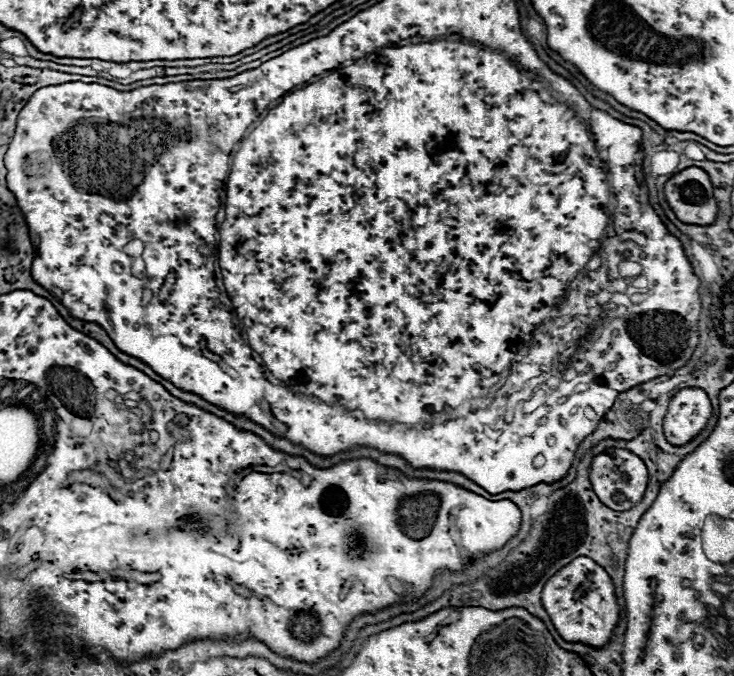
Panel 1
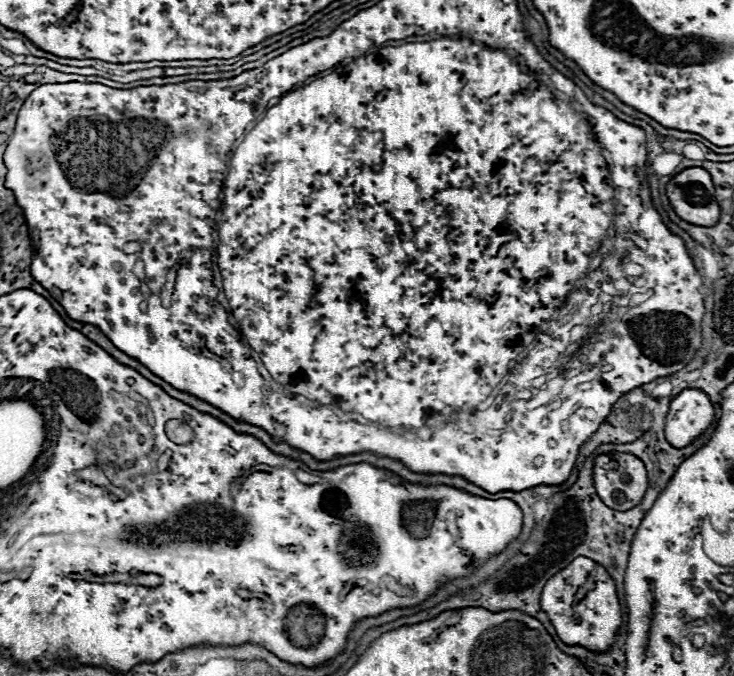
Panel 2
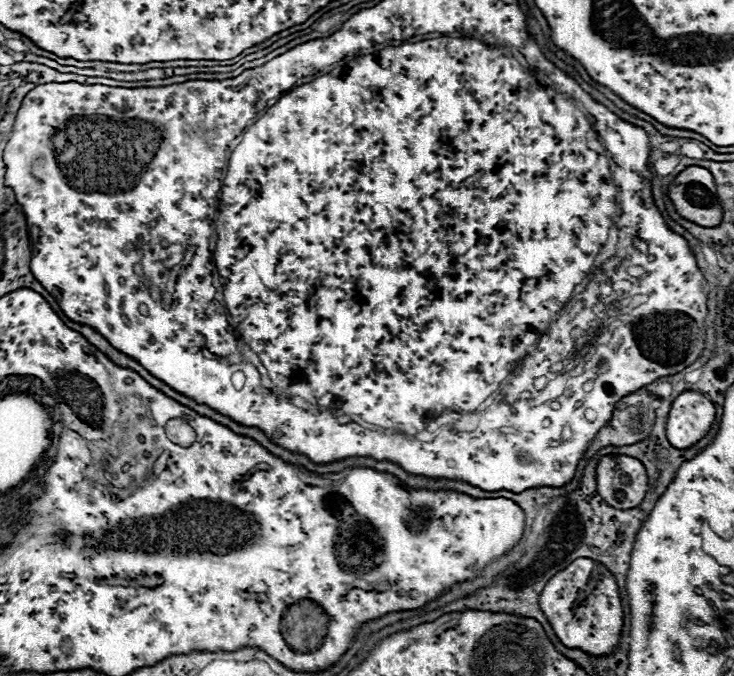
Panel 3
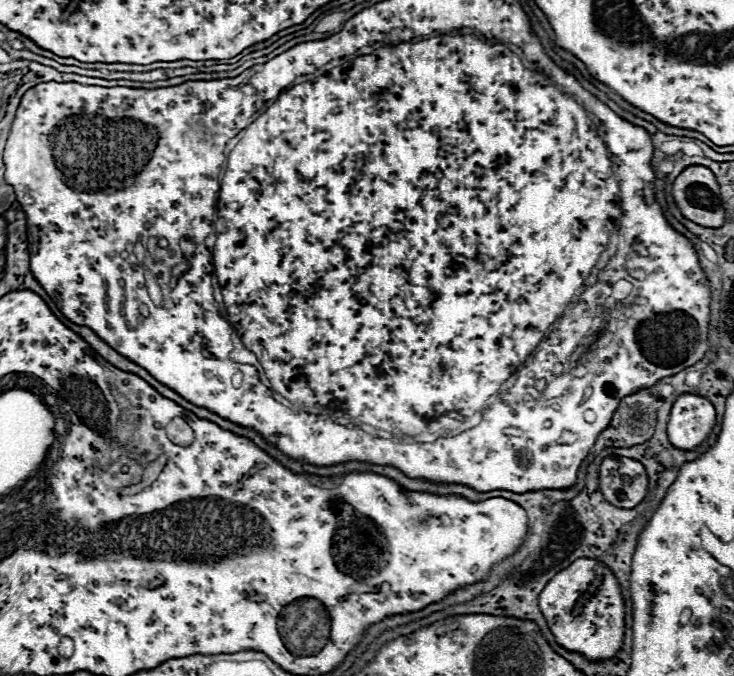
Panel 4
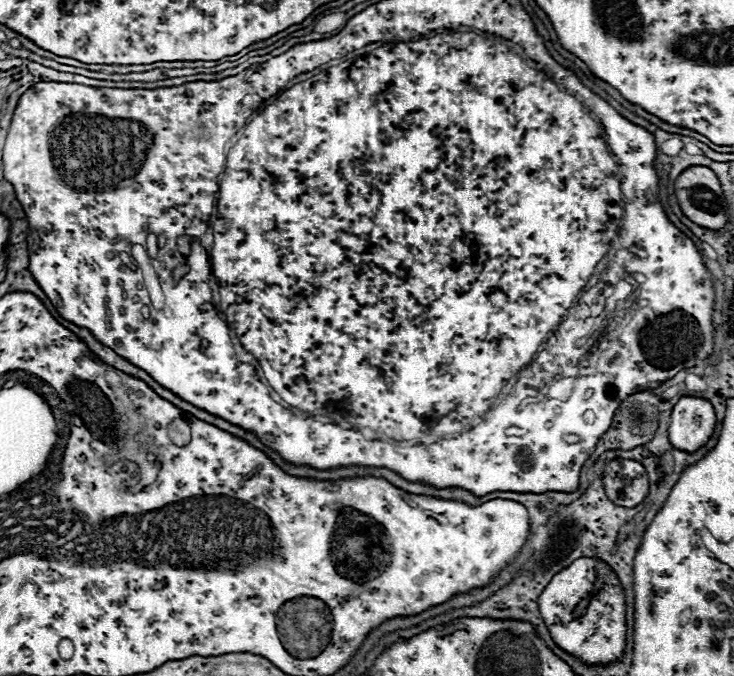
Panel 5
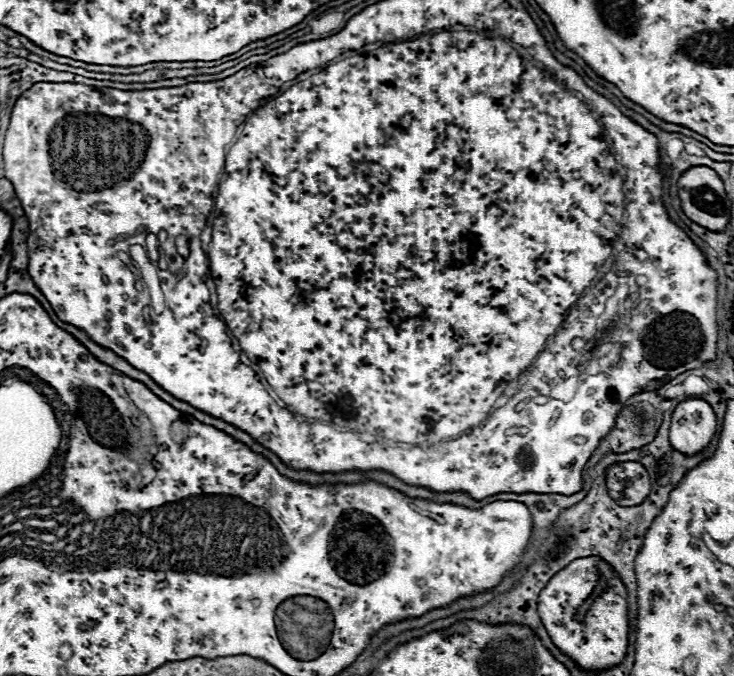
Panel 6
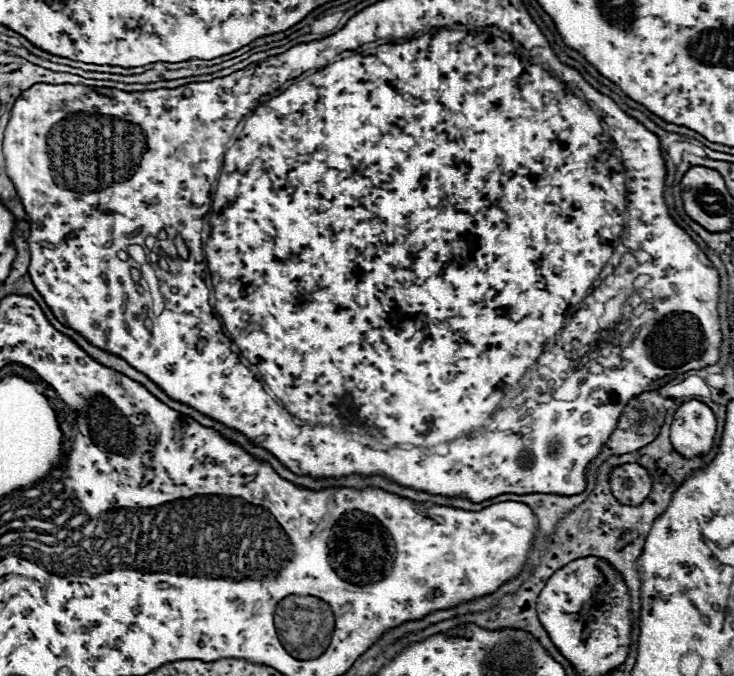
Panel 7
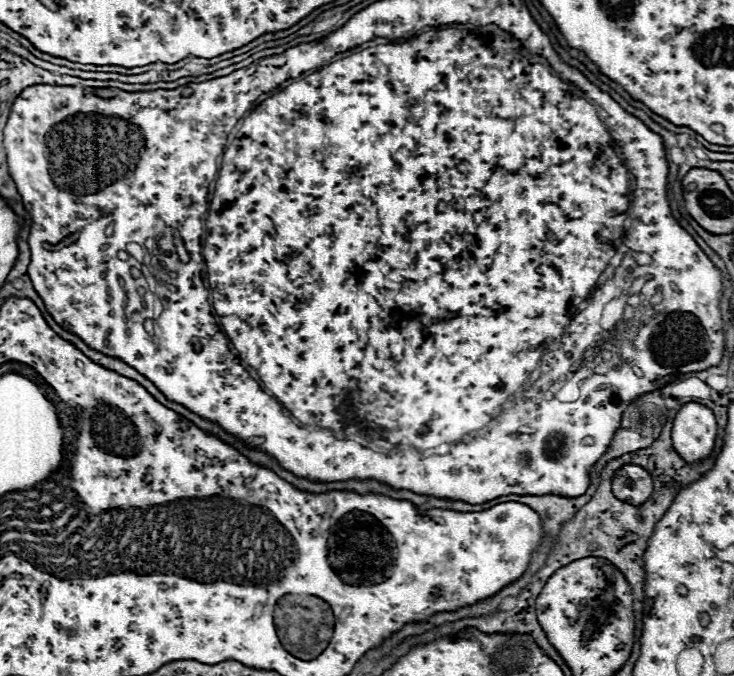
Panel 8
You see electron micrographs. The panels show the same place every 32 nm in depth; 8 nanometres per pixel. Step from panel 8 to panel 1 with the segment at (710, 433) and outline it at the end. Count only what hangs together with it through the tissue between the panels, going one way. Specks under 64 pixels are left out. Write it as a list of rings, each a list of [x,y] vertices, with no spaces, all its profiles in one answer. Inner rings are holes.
[[[682,388],[670,398],[664,416],[664,436],[670,444],[682,446],[690,442],[712,416],[712,404],[704,390]]]

